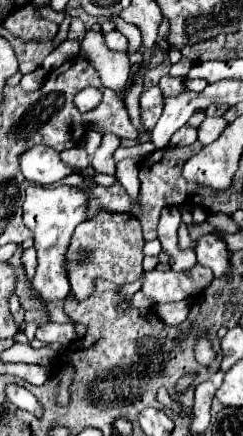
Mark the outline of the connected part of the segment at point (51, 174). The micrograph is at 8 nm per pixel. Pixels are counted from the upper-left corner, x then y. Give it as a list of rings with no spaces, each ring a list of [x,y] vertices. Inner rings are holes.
[[[33,146],[25,154],[21,154],[19,166],[21,166],[23,176],[29,182],[37,182],[37,184],[53,184],[53,182],[61,180],[63,176],[73,173],[81,176],[95,176],[95,182],[101,186],[105,186],[105,184],[113,186],[117,182],[114,175],[99,174],[91,166],[82,169],[65,166],[61,162],[59,154],[55,150],[51,150],[49,146]]]

